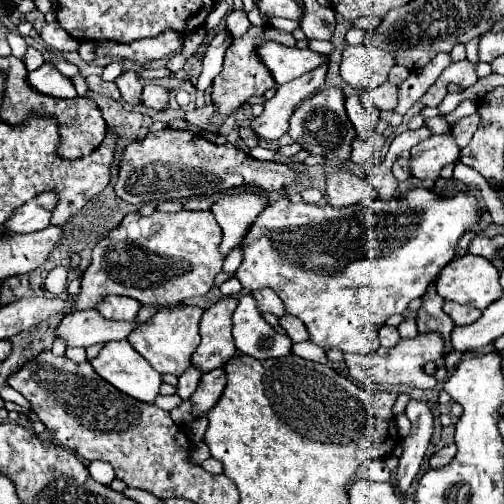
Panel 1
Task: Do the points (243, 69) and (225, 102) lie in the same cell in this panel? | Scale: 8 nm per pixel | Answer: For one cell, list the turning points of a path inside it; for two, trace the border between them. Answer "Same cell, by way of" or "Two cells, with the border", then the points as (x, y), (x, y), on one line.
Same cell, by way of (235, 84)

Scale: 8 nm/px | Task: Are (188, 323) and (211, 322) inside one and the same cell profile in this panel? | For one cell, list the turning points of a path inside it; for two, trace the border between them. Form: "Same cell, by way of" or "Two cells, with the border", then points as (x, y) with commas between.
Two cells, with the border (191, 366), (192, 353), (196, 351), (197, 344), (200, 344), (201, 341), (201, 337), (199, 334), (199, 324), (202, 313), (205, 310)

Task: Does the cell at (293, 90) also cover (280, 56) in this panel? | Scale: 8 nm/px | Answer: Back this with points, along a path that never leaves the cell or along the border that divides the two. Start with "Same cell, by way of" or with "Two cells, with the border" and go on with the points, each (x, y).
Two cells, with the border (277, 86), (293, 81), (310, 71), (316, 70), (318, 67), (328, 66)

